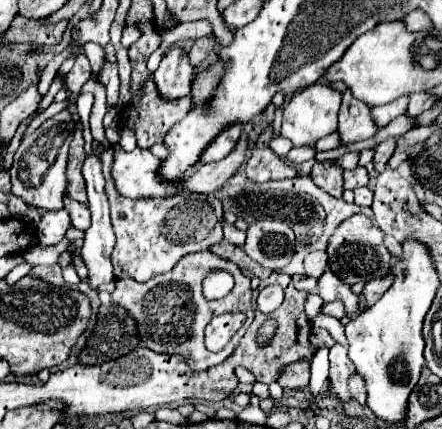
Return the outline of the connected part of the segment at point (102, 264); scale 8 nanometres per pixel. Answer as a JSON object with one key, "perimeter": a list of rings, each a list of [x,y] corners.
{"perimeter":[[[90,150],[86,154],[84,160],[84,180],[86,180],[86,190],[88,190],[88,208],[92,212],[92,226],[86,230],[84,234],[84,244],[80,248],[80,256],[88,268],[88,284],[92,290],[98,290],[100,284],[114,280],[112,274],[112,264],[110,264],[110,254],[114,250],[116,238],[112,232],[112,224],[110,224],[110,206],[108,206],[108,198],[104,192],[104,174],[102,174],[102,162],[100,162],[100,150]]]}

